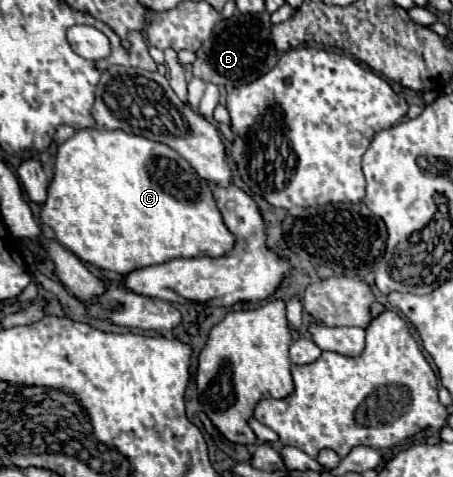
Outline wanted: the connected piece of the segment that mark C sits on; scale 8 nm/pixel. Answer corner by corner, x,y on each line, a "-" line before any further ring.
98,127
76,131
56,149
54,177
40,217
42,223
54,229
56,239
78,259
120,275
160,265
176,257
222,257
234,247
234,235
224,225
210,185
206,187
204,181
200,183
198,173
188,161
174,149
168,149
168,145

